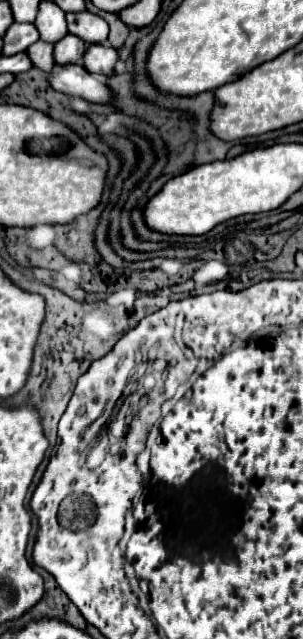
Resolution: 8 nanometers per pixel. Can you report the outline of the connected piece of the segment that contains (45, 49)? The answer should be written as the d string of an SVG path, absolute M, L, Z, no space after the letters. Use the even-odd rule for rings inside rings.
M42 40L34 42L34 44L26 50L26 54L28 54L30 60L32 60L32 64L34 64L38 70L46 72L46 74L50 74L50 72L54 70L54 56L52 56L52 52L54 52L54 44L48 44L48 42L42 42Z

